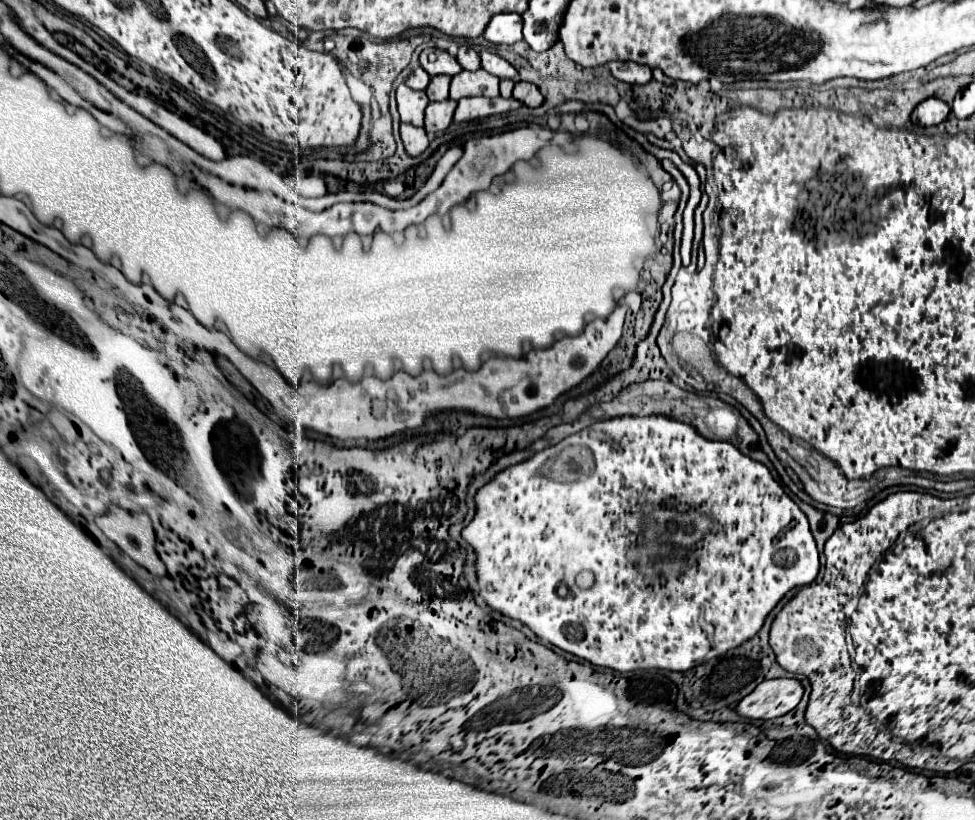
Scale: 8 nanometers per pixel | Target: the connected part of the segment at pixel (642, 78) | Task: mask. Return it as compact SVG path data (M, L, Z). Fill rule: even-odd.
M613 61L609 69L615 79L631 83L631 85L645 85L651 81L651 69L645 65L637 65L633 61Z

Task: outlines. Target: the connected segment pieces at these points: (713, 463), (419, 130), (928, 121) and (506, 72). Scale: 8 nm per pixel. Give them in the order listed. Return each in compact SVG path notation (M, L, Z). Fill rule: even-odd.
M661 415L599 421L535 453L529 461L501 471L477 493L475 501L477 513L463 529L463 539L477 551L481 597L489 607L521 621L543 641L593 665L611 667L621 673L635 669L687 671L739 647L761 629L769 611L787 591L809 585L819 573L819 553L809 521L771 477L769 469L743 455L731 443L709 441L691 425ZM569 447L575 447L573 453L589 449L591 455L569 459L565 455ZM683 505L699 509L709 517L715 531L703 535L692 553L687 547L681 566L669 575L653 579L639 573L627 559L627 551L642 542L639 532L645 527L648 514L652 509L681 509ZM751 515L755 527L745 527ZM579 571L595 573L595 585L591 589L583 591L575 585ZM559 585L569 587L567 597L557 595ZM701 603L707 607L695 609ZM705 625L711 625L711 641Z
M401 123L401 139L403 147L411 157L421 155L429 147L429 139L423 127L413 127L409 123Z
M925 99L915 107L915 119L921 127L931 127L931 125L939 125L941 121L947 119L947 115L951 113L949 105L941 99Z
M489 51L481 53L481 67L499 79L517 79L515 67L509 61L505 61L503 57L489 53Z

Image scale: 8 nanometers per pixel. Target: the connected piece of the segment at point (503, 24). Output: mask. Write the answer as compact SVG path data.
M501 13L491 19L487 25L483 37L491 43L505 43L513 45L517 41L523 41L521 33L521 15L519 13Z

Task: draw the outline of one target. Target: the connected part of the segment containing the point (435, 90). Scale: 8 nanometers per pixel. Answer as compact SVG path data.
M445 75L433 77L427 91L425 91L429 101L445 101L445 99L449 99L449 83L451 83L451 77L445 77Z

